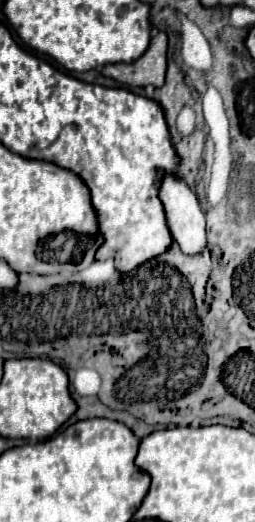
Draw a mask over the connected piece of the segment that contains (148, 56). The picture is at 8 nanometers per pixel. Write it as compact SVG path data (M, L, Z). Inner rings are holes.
M159 32L151 38L149 48L141 58L129 64L107 64L103 76L115 78L127 86L163 86L167 70L167 34ZM165 54L165 60L163 60Z

